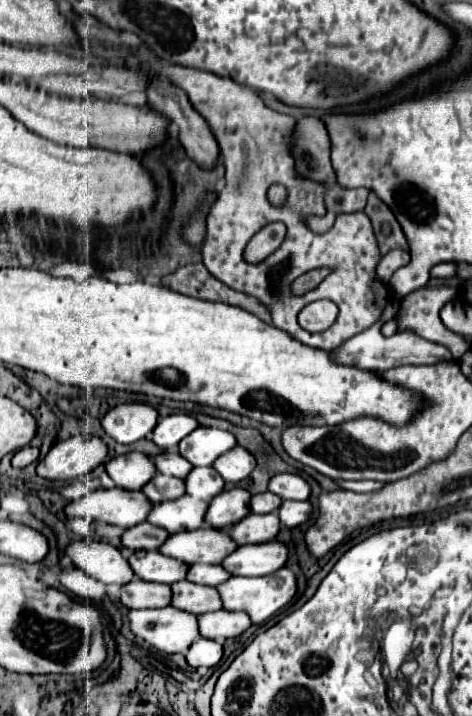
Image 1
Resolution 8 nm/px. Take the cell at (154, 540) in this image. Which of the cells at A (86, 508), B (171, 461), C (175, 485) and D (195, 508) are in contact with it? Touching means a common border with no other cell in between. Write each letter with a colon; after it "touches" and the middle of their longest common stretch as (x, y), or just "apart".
A: touches (136, 524)
B: apart
C: apart
D: touches (159, 526)

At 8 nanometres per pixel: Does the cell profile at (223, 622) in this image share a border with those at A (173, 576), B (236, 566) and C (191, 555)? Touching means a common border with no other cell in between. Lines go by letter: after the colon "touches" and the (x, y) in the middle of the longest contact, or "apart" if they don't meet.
A: apart
B: apart
C: apart

